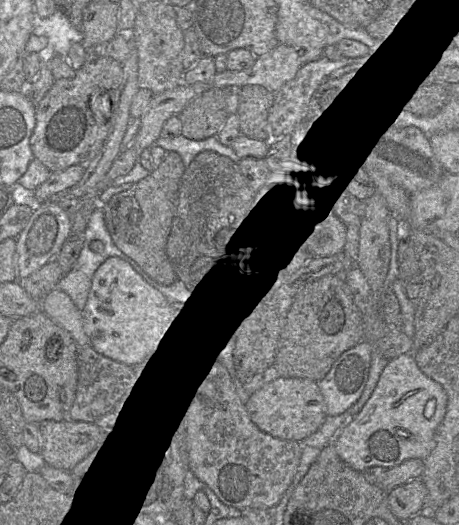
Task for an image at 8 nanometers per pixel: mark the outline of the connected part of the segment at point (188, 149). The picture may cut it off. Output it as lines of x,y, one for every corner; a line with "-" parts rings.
183,135
173,139
161,136
155,145
163,147
169,152
177,152
180,154
186,167
199,153
204,151
215,151
237,162
243,159
237,155
232,147
224,145
217,136
205,140
191,140

